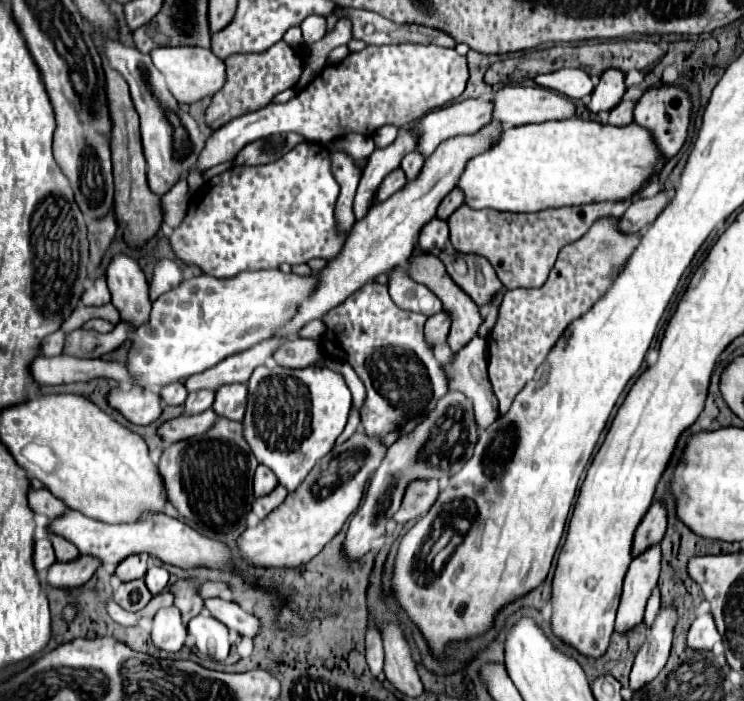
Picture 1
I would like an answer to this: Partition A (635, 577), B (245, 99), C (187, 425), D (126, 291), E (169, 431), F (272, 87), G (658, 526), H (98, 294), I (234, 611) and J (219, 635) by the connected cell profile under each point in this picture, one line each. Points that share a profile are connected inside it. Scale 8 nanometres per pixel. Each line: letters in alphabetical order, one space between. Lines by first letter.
A
B F
C E
D
G
H
I
J

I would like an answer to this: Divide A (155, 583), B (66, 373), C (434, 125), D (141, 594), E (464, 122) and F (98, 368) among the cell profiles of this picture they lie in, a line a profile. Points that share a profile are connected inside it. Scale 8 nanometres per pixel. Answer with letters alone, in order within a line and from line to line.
A
B F
C E
D

